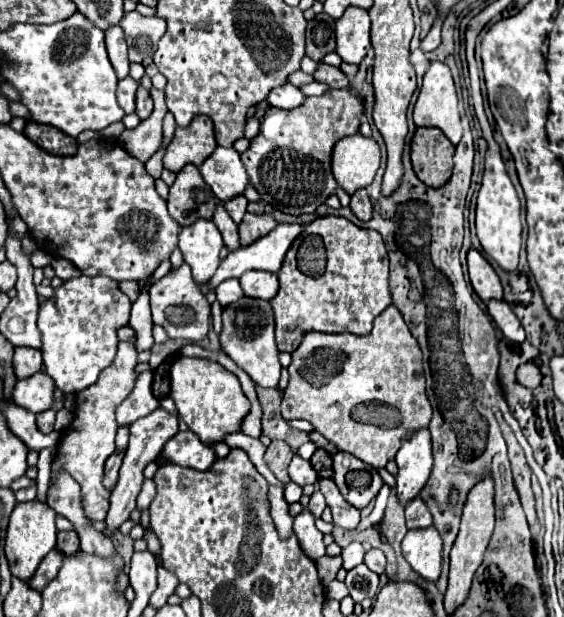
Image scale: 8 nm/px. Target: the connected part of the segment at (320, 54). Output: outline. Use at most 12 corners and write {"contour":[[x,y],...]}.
{"contour":[[310,22],[306,56],[320,62],[334,52],[328,22]]}

